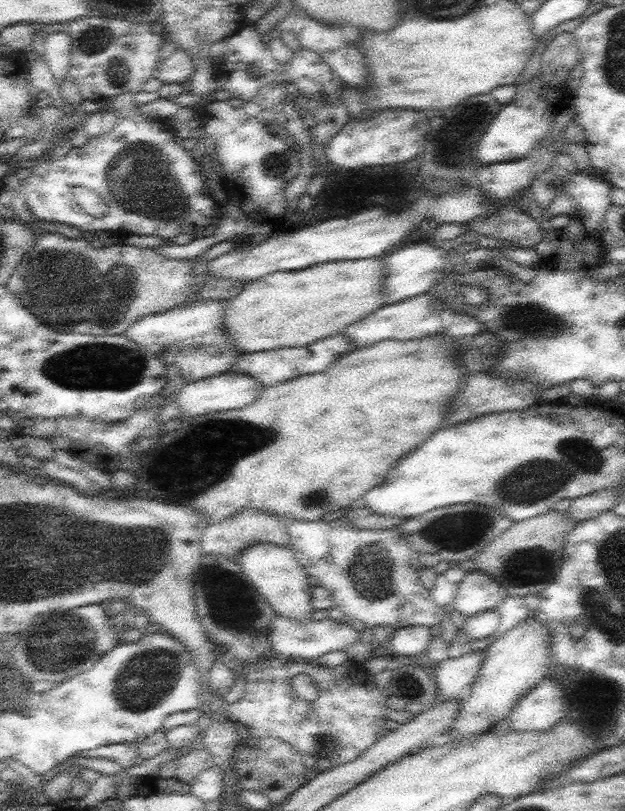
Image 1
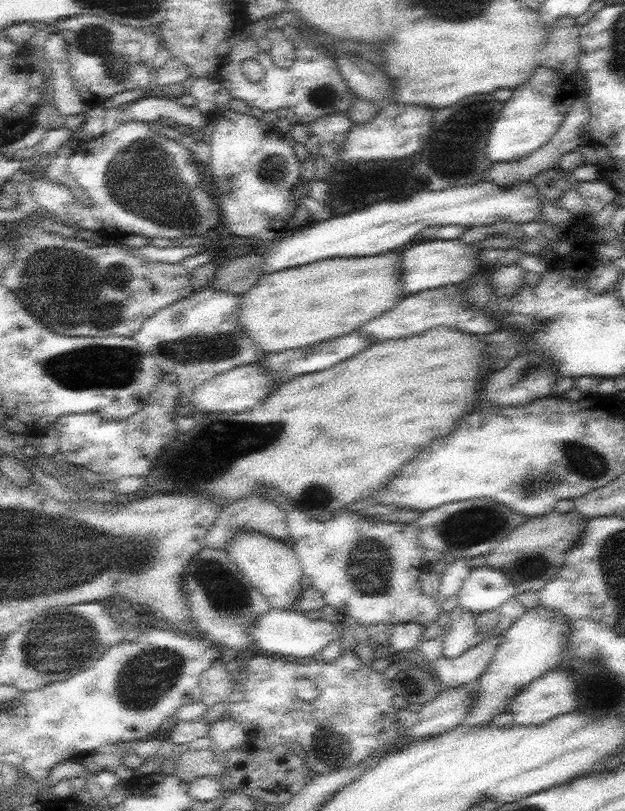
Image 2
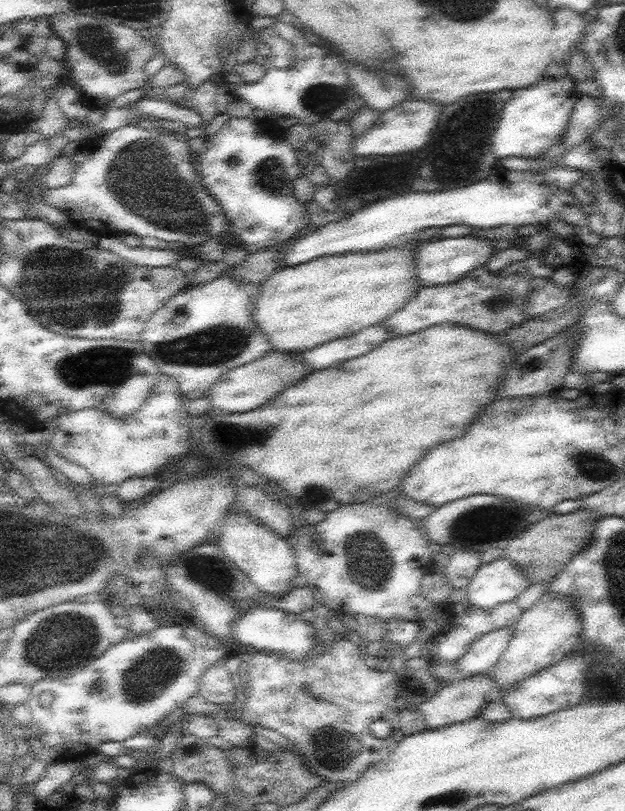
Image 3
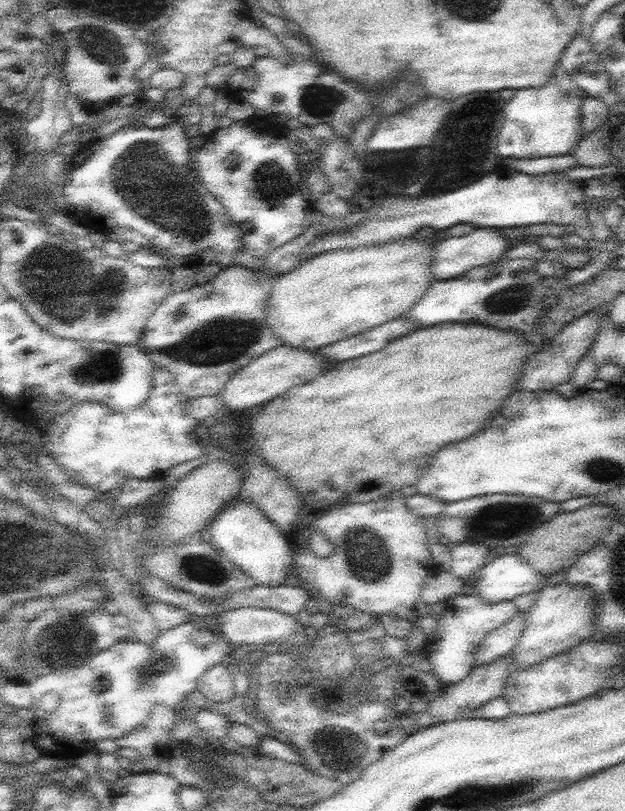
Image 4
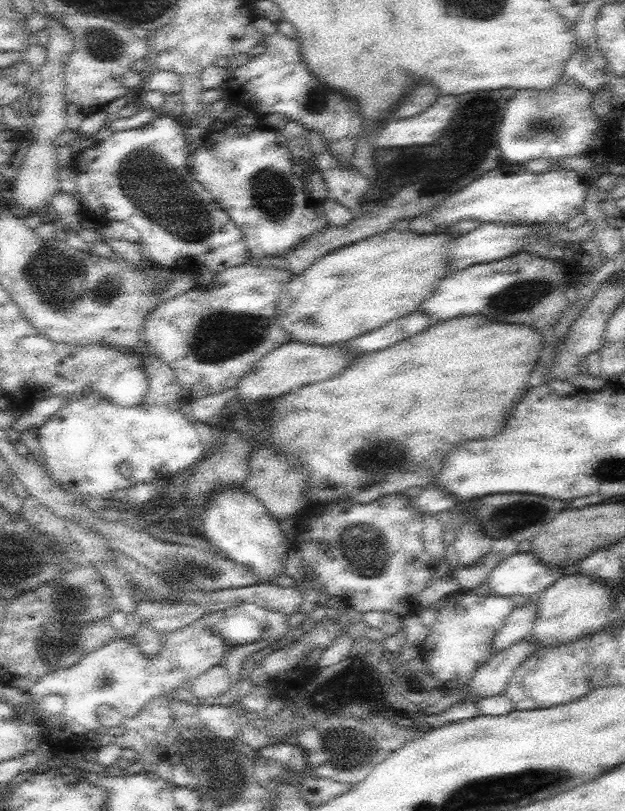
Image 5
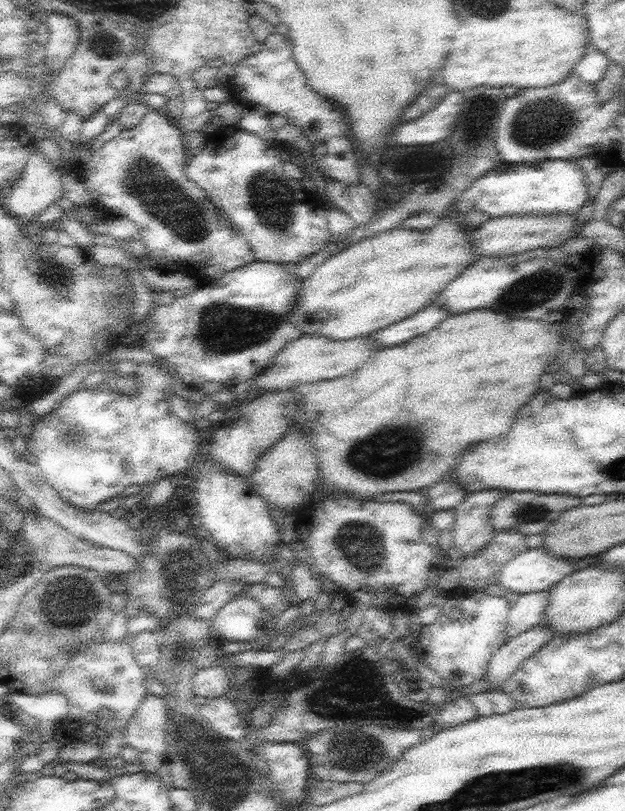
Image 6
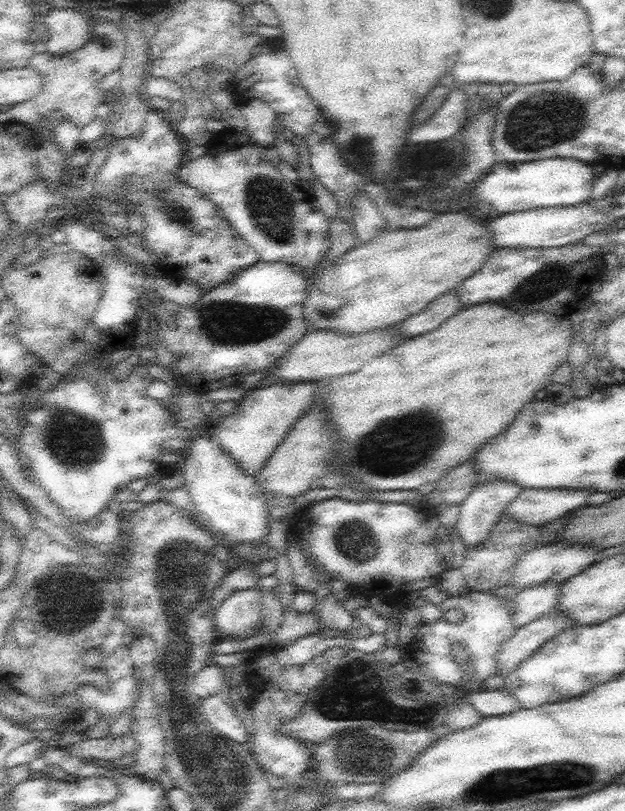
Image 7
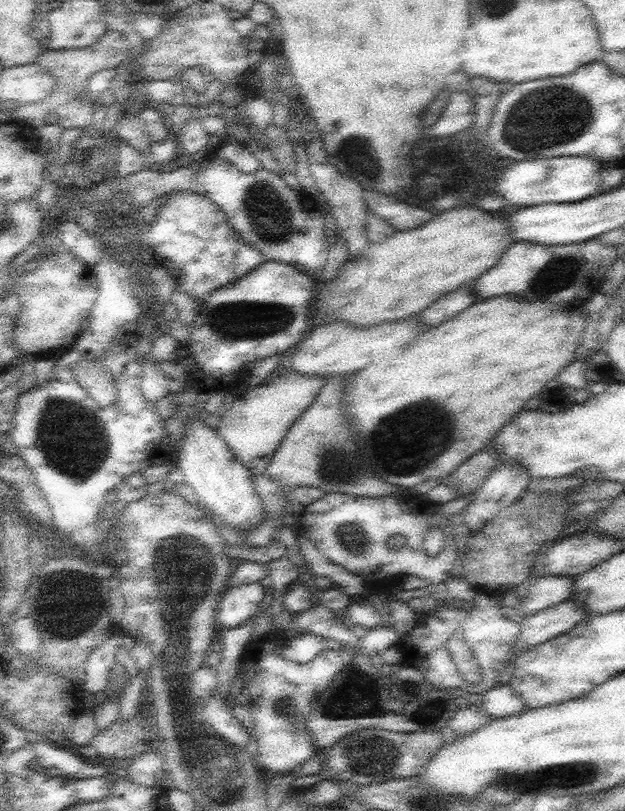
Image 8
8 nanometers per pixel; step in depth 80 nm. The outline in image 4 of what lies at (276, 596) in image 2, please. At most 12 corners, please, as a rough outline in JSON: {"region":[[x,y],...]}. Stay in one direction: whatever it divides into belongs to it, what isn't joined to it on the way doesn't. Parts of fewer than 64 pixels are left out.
{"region":[[238,494],[206,538],[258,585],[294,568],[288,536]]}

